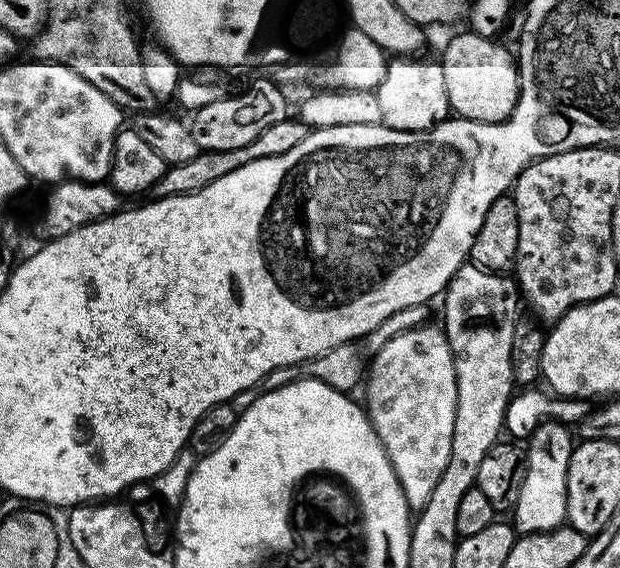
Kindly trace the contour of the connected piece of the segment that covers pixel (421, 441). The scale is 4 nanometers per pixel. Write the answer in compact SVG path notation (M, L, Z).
M417 327L390 339L383 347L375 350L372 361L372 370L366 373L366 385L368 381L368 405L366 404L366 416L372 423L372 428L376 431L376 436L380 438L381 445L384 446L385 453L388 454L388 461L392 465L392 470L396 472L397 479L404 489L404 498L408 500L409 506L413 510L419 511L430 499L434 487L438 485L438 479L442 477L442 471L446 469L446 463L450 459L450 447L454 437L454 415L456 414L456 376L452 366L452 352L448 349L448 339L439 328L428 329L429 327Z

